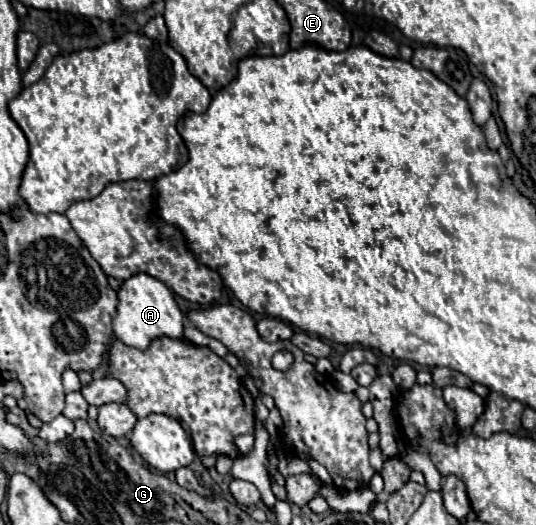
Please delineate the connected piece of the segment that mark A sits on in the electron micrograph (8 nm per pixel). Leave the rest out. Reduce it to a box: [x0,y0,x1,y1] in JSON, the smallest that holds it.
[111,273,185,349]

